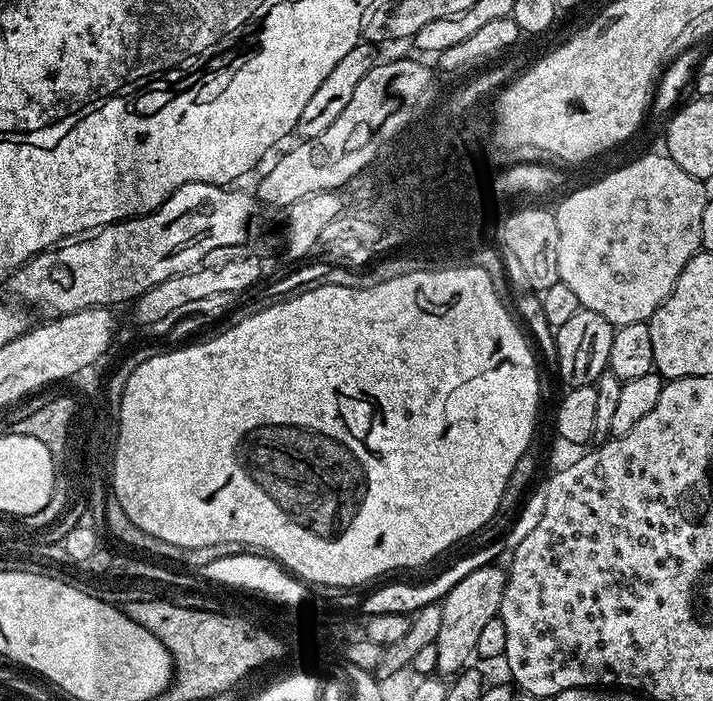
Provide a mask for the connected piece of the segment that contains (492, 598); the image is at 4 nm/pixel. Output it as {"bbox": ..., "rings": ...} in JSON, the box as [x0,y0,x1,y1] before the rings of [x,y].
{"bbox":[435,566,506,677],"rings":[[[498,566],[478,568],[470,574],[466,574],[443,597],[440,604],[442,627],[438,630],[438,638],[435,642],[438,650],[436,672],[441,677],[455,676],[471,661],[468,659],[476,656],[476,647],[481,631],[486,627],[486,622],[490,622],[490,618],[498,615],[506,572],[503,567],[496,567]]]}

